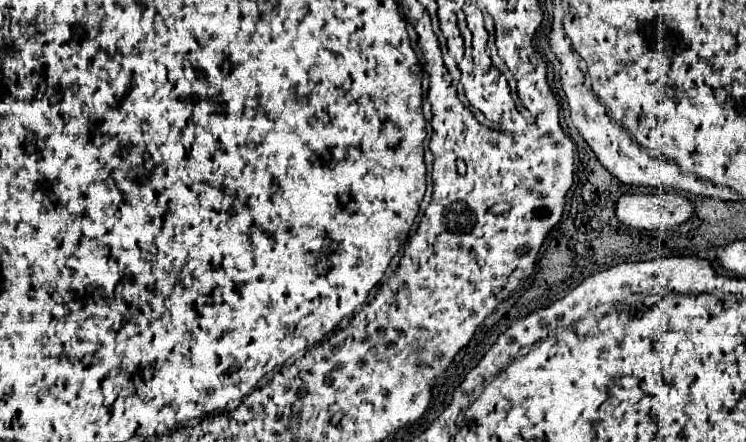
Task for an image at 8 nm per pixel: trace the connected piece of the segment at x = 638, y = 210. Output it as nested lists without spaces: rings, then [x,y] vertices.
[[[622,194],[616,200],[616,218],[632,228],[664,228],[692,216],[692,204],[678,194]]]

